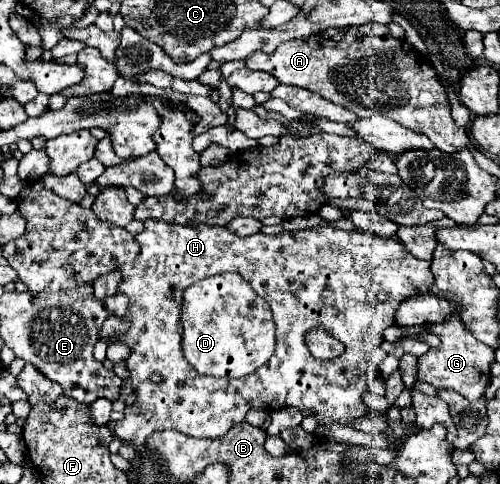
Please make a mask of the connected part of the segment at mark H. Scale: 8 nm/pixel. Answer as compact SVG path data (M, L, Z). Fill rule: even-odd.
M147 220L145 222L145 230L141 234L135 236L135 240L141 244L141 252L135 260L135 264L123 264L121 270L121 276L123 276L123 282L119 286L119 292L125 294L129 298L129 310L127 310L127 316L125 318L107 318L103 322L103 328L99 332L99 340L105 340L105 342L123 342L131 348L131 354L127 358L127 370L129 370L129 376L131 376L131 384L135 386L135 396L137 400L131 404L131 406L125 406L123 410L123 420L115 422L113 424L113 432L117 434L117 438L121 438L123 442L135 446L135 448L143 448L147 438L155 432L155 430L169 430L169 428L175 428L179 432L185 432L189 436L195 436L195 438L219 438L219 436L225 436L227 430L233 426L233 424L239 424L245 420L245 414L255 408L255 410L279 410L279 408L285 408L285 406L293 406L293 408L299 408L299 410L311 410L313 416L317 418L319 424L327 426L327 424L351 424L353 420L361 418L365 414L365 402L363 402L363 392L367 390L367 384L373 376L379 374L379 364L381 360L387 356L383 350L381 350L381 342L383 342L383 330L393 324L393 312L395 308L399 306L401 300L407 300L409 296L417 296L417 294L427 294L429 292L429 286L433 284L433 274L431 274L431 268L429 268L429 262L427 260L419 260L415 258L411 252L407 252L407 248L395 240L395 238L383 238L383 236L375 236L375 234L367 234L367 232L359 232L359 230L339 230L339 228L317 228L317 230L299 230L299 232L281 232L277 236L267 236L263 232L259 234L251 234L251 236L237 236L233 232L229 232L227 228L211 228L211 226L179 226L179 224L167 224L163 220ZM221 272L239 272L245 280L251 282L251 286L255 288L255 292L259 292L259 296L263 296L269 306L273 308L273 320L275 320L275 336L277 336L277 348L275 348L275 354L271 356L271 360L267 364L263 364L261 368L257 368L251 376L245 376L245 378L231 378L231 380L223 380L223 378L213 378L213 376L203 376L203 374L197 374L189 364L187 360L183 358L181 354L181 348L179 348L179 312L181 312L181 296L183 296L183 290L207 276L215 276L215 274L221 274ZM379 294L387 294L389 300L381 302L377 296ZM313 326L325 326L339 342L345 344L345 352L335 358L335 360L317 360L311 356L307 344L305 344L305 332L311 330ZM153 372L159 372L165 380L163 384L153 384L149 380L149 376Z

